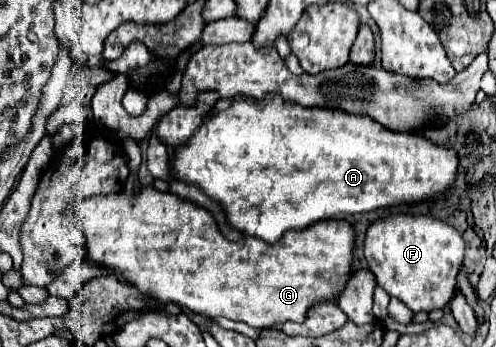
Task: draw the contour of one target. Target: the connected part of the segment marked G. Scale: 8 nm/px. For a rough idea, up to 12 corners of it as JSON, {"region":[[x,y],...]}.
{"region":[[148,186],[72,206],[92,262],[252,328],[352,276],[354,228],[276,246]]}

